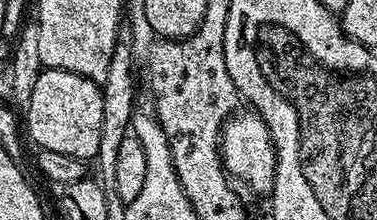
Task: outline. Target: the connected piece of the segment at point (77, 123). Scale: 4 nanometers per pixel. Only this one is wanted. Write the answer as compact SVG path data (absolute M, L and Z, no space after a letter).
M49 68L43 69L41 76L36 80L36 88L32 88L32 96L25 103L25 133L29 137L30 134L34 137L35 147L52 152L64 152L83 160L93 159L100 148L102 104L99 94L99 87L86 78L81 78L79 74Z

